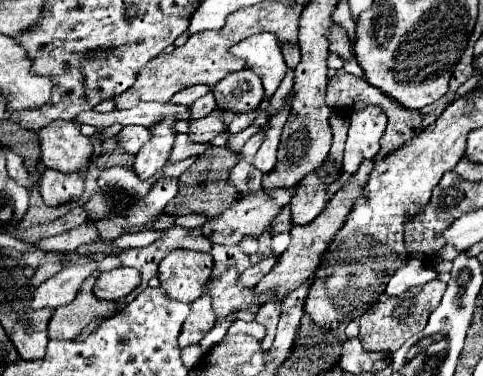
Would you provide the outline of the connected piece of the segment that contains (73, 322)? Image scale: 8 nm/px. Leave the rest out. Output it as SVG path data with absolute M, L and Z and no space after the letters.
M87 277L81 283L81 289L69 305L53 309L49 319L49 339L75 339L93 317L113 315L115 303L93 297L93 279L95 277Z

